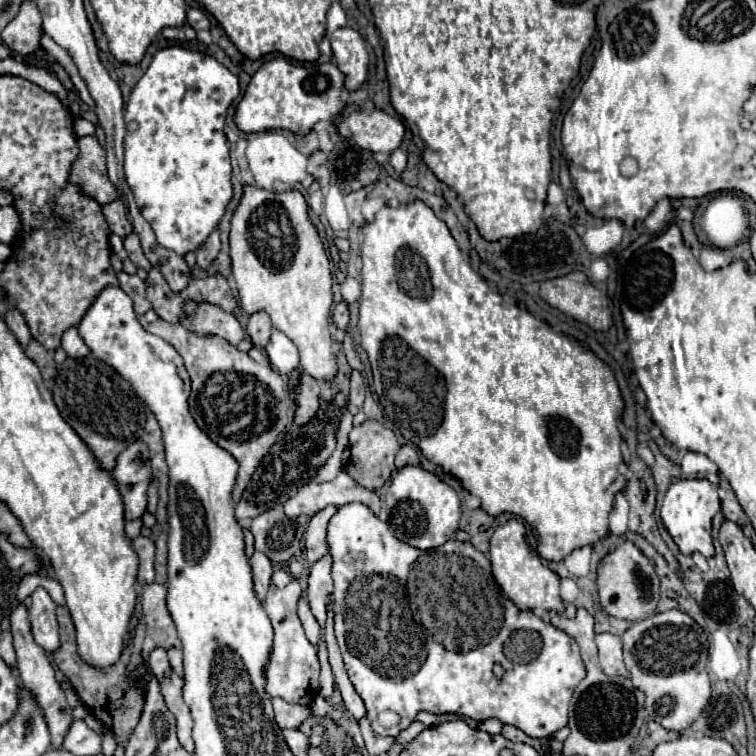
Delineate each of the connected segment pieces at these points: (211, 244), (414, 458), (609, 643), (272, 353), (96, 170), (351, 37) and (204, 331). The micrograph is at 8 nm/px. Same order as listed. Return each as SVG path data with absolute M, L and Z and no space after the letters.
M214 229L210 235L208 235L208 241L204 241L204 245L200 245L200 249L196 249L196 261L202 269L208 269L210 263L216 259L220 251L220 235L218 235L218 229Z
M404 445L396 455L396 469L402 469L406 465L418 465L418 451L410 445Z
M600 633L600 635L596 635L596 645L600 651L600 667L606 675L630 677L630 673L622 661L622 639L618 635Z
M272 329L272 337L270 337L270 343L266 345L266 353L270 357L272 367L284 375L288 375L300 363L296 345L278 329Z
M80 137L78 147L80 147L80 157L72 165L70 181L80 185L82 191L94 197L100 205L114 201L118 197L118 191L108 179L104 147L100 147L96 137Z
M342 27L330 35L330 43L334 53L334 63L346 77L344 89L346 91L360 89L362 83L366 81L368 65L370 65L366 41L352 27Z
M208 303L198 305L196 317L182 315L180 323L198 335L218 335L232 345L238 345L246 335L240 321L232 313L226 313L220 307Z

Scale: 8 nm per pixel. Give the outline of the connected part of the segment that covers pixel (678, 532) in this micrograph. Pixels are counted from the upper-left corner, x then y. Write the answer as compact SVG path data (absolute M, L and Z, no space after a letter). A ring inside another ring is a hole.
M678 479L674 485L670 485L660 515L666 531L678 545L680 553L692 555L694 551L700 551L704 557L712 557L714 545L712 545L710 525L718 509L720 509L720 499L716 485L712 485L708 479Z

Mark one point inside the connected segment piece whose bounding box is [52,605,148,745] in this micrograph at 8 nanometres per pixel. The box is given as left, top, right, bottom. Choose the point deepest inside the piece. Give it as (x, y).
(115, 697)

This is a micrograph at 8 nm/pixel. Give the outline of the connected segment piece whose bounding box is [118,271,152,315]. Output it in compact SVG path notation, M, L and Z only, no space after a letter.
M124 271L118 273L118 281L120 281L120 289L134 301L134 311L136 315L146 313L148 309L152 309L150 301L146 299L146 285L138 275L128 275Z

